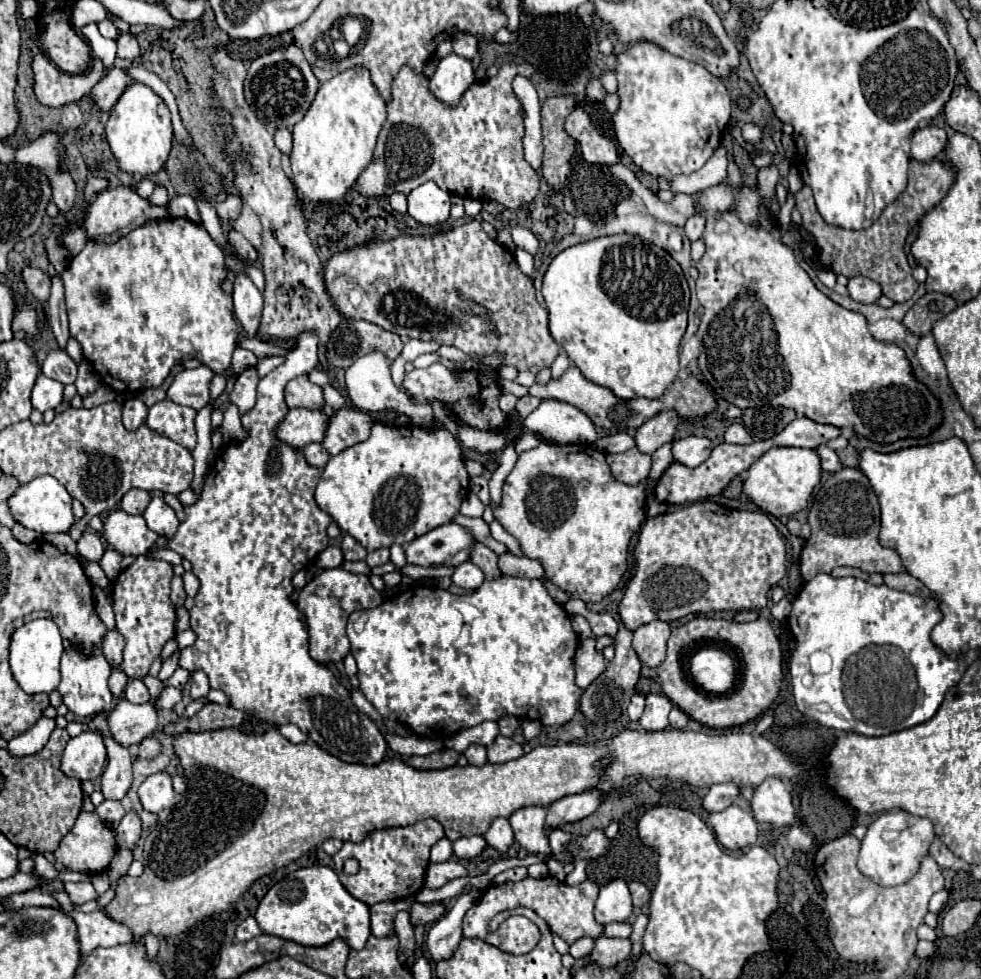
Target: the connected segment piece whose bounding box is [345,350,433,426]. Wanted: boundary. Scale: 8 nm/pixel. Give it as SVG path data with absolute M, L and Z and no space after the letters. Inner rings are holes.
M375 350L369 352L367 356L361 356L359 360L355 360L355 364L351 364L351 368L345 370L345 380L347 380L347 392L349 398L353 402L355 408L363 410L363 412L383 412L383 410L395 410L399 414L407 414L411 416L411 420L419 426L431 426L433 422L433 410L429 406L417 406L411 404L407 394L401 392L391 378L391 366L393 360L387 360L387 356L383 356L383 352Z

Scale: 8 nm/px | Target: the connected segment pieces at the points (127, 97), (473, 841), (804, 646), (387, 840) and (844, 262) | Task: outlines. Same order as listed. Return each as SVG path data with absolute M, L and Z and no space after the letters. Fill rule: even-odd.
M131 84L115 108L109 112L107 120L107 140L119 168L131 176L149 176L165 168L167 156L173 146L173 126L171 116L163 100L145 84Z
M469 836L469 838L459 838L457 842L453 842L453 852L457 858L475 858L483 852L483 848L487 846L483 836Z
M817 574L794 599L788 620L797 642L789 662L795 704L803 714L813 716L827 728L863 736L887 736L913 728L935 716L947 688L955 686L963 676L961 662L947 658L929 640L929 632L941 620L937 602L931 598L923 600L915 594L893 590L885 584L873 586L857 578Z
M429 818L413 826L403 828L381 828L371 830L361 842L343 842L343 848L333 856L335 872L345 886L345 890L365 904L375 904L383 900L401 900L415 896L423 888L423 876L429 864L431 848L445 836L439 820ZM355 858L359 862L359 872L355 876L343 874L343 860Z
M911 160L909 164L909 184L903 194L895 202L891 202L879 220L875 220L867 230L843 230L827 224L821 214L817 212L811 188L803 186L797 194L797 210L803 216L803 228L811 232L817 240L819 248L819 264L825 270L831 270L833 274L843 274L847 278L851 276L867 276L883 286L883 294L891 298L893 302L907 302L915 290L917 290L917 280L911 276L911 266L907 262L905 254L905 240L911 232L911 226L919 222L919 218L933 208L935 204L941 202L941 198L947 194L949 186L953 184L953 172L951 168L941 162L941 160L931 160L931 162L917 162Z

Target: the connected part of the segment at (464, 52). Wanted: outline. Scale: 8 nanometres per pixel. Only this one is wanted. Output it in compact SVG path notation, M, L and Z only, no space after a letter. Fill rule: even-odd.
M459 32L455 38L453 38L453 50L459 54L459 56L465 56L465 58L473 58L477 54L477 40L471 36L471 34L465 34L465 32Z

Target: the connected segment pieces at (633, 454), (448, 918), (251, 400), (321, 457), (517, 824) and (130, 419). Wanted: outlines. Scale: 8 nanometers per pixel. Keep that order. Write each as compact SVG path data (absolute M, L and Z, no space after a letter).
M631 448L621 454L607 454L607 464L617 480L625 484L637 484L651 472L651 454L643 454L637 448Z
M479 890L463 892L461 896L457 896L455 906L431 926L431 930L427 934L427 946L429 946L429 952L435 962L451 958L453 952L457 950L457 946L463 938L461 920L465 916L465 912L479 900L479 896L481 896Z
M249 368L245 370L243 374L237 376L237 382L235 382L235 388L231 392L231 402L237 404L239 412L244 414L255 406L255 388L257 388L257 370L255 368Z
M321 442L307 444L307 446L303 448L303 454L305 454L307 462L309 462L311 466L317 466L317 468L323 468L323 466L327 464L327 460L329 460L329 452L323 448Z
M525 806L511 814L509 822L515 832L515 840L533 854L549 854L549 844L545 836L545 808Z
M131 398L123 406L123 424L127 430L137 430L147 418L147 406L139 398Z

